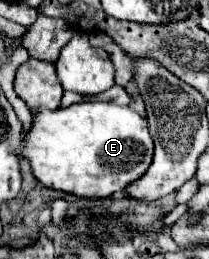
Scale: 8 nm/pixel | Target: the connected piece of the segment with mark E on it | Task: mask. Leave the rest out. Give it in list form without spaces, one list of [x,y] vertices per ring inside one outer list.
[[[78,102],[68,108],[46,110],[40,108],[32,114],[32,126],[24,134],[16,154],[28,160],[34,178],[50,188],[78,198],[108,198],[138,180],[152,164],[154,142],[148,132],[148,122],[130,106],[116,106],[112,102]]]

